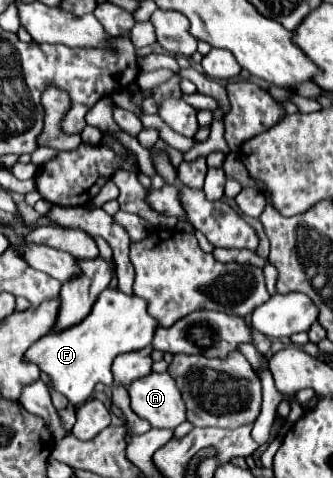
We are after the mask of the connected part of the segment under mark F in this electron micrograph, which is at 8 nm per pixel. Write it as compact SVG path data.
M105 289L95 301L91 313L79 325L41 337L25 353L25 361L35 363L49 377L53 391L65 395L71 407L79 407L91 397L97 383L111 387L113 359L121 353L149 347L155 329L157 321L147 315L147 305L143 299Z

